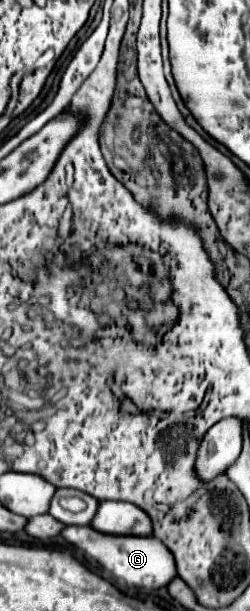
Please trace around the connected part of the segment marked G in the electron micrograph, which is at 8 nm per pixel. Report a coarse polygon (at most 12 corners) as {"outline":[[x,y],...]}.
{"outline":[[91,526],[61,536],[137,588],[177,576],[155,536],[111,536]]}

